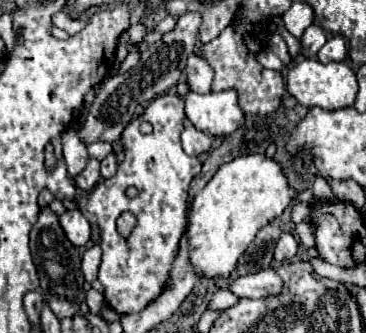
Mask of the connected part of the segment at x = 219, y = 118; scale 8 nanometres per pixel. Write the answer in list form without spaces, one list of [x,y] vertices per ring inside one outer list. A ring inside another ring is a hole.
[[[189,91],[185,97],[187,119],[211,137],[225,137],[243,125],[243,111],[237,103],[237,93],[221,91],[199,95]]]

